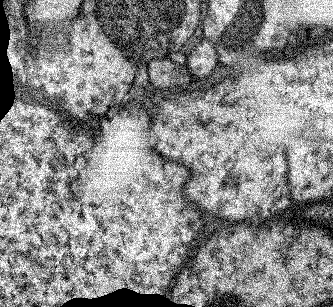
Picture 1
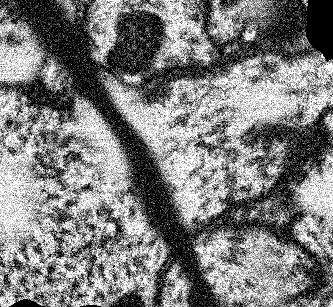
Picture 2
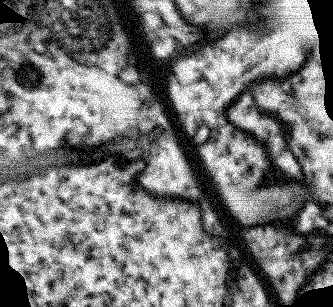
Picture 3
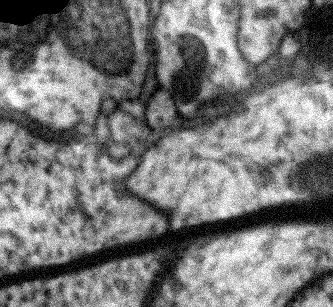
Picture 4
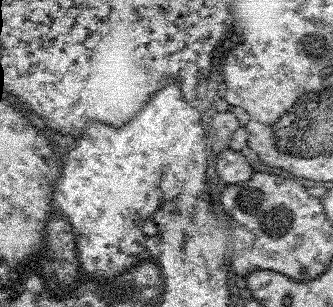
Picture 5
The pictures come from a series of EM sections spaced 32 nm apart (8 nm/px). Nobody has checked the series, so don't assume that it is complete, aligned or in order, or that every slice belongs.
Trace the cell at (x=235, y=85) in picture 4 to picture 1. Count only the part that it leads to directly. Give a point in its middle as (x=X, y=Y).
(x=251, y=7)

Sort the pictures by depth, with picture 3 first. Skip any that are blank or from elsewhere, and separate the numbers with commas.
3, 5, 4, 2, 1

